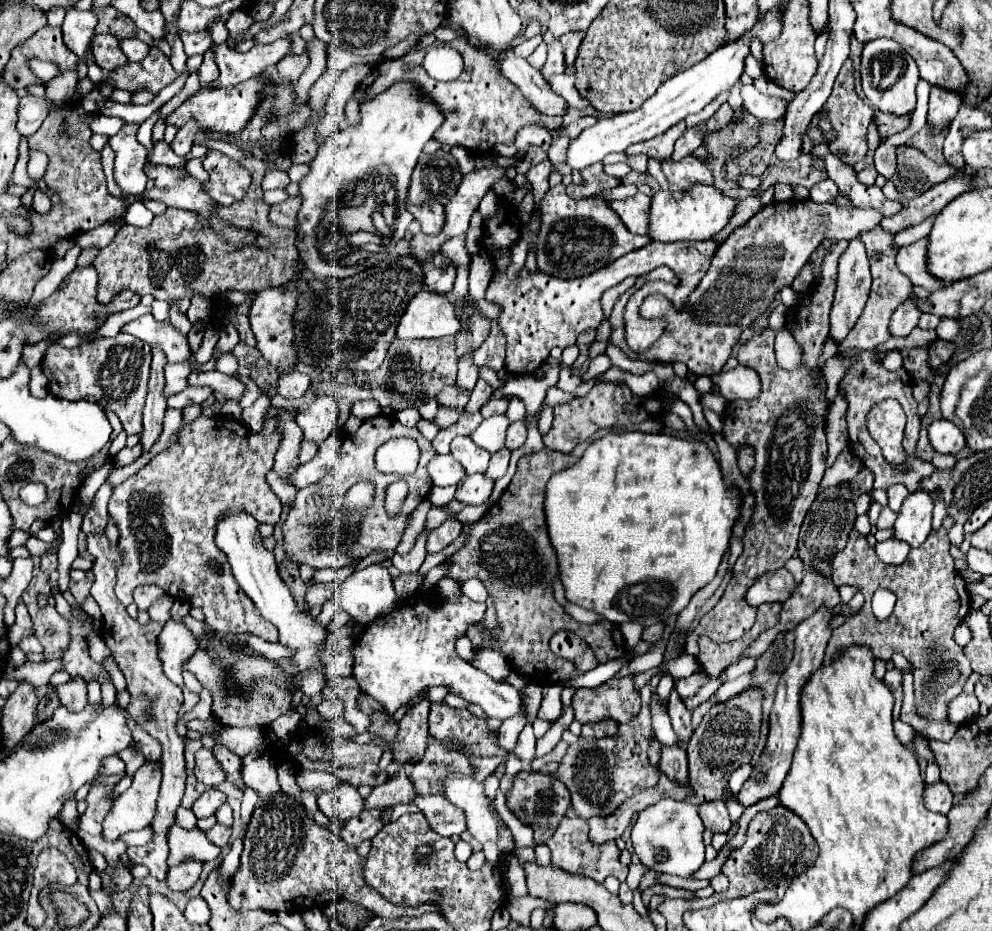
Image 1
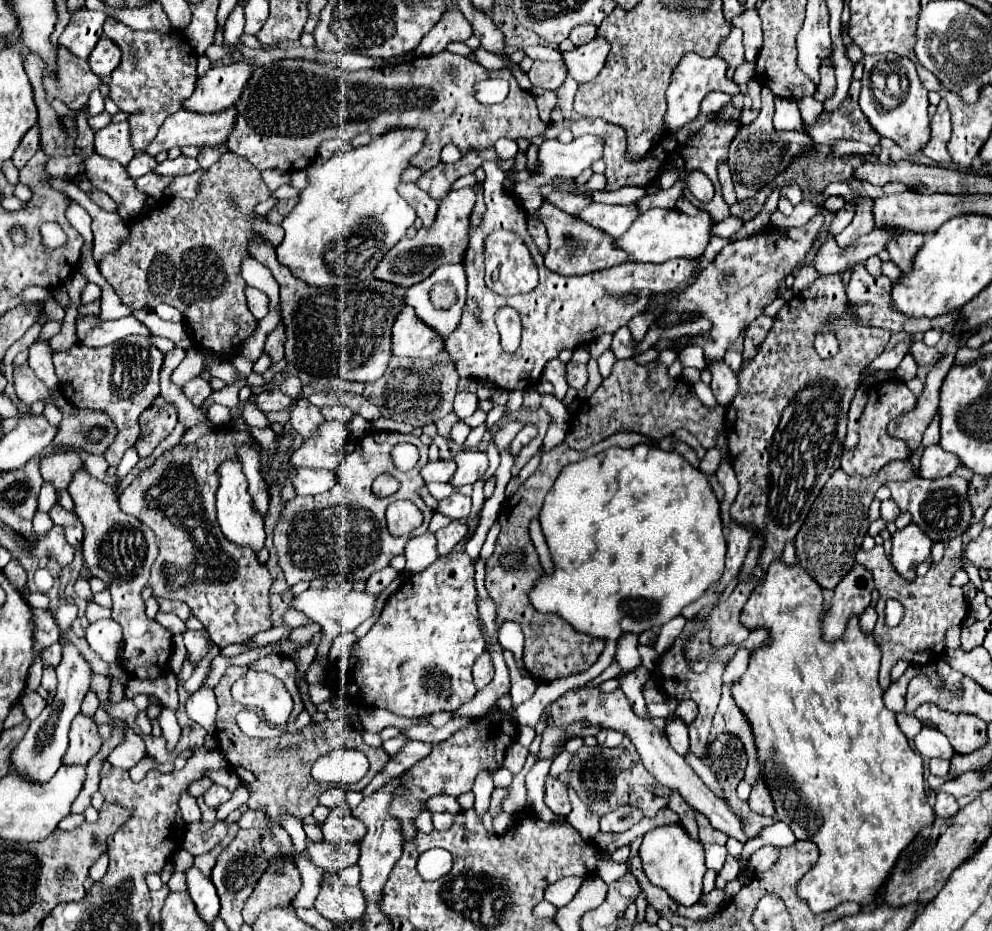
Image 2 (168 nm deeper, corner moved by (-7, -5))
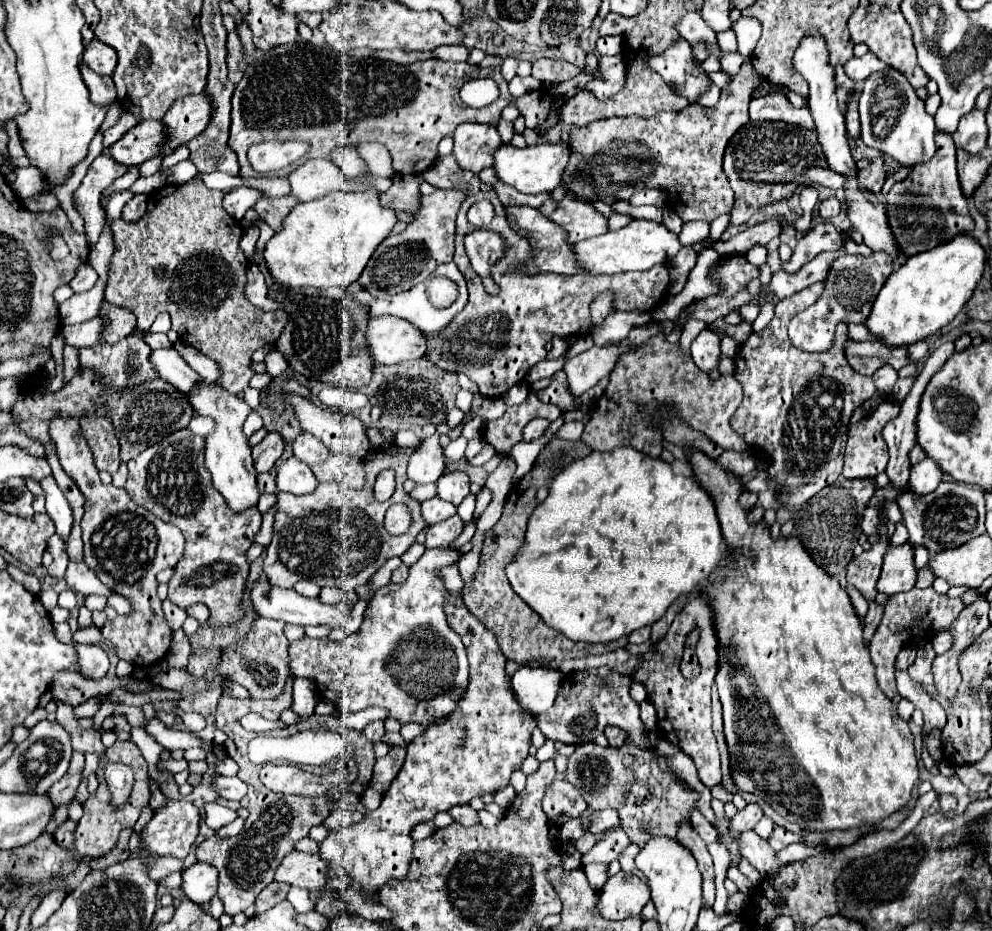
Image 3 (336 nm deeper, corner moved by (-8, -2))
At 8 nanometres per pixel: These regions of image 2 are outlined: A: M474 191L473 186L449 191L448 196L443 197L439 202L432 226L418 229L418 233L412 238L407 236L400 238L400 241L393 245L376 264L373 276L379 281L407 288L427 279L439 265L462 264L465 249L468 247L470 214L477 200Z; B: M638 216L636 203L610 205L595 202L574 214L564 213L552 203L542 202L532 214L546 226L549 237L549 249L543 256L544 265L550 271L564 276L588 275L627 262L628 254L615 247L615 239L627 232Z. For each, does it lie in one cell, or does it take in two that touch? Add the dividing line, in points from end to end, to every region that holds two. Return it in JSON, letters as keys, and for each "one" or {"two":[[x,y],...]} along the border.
{"A":"one","B":{"two":[[572,214],[599,228],[614,239]]}}

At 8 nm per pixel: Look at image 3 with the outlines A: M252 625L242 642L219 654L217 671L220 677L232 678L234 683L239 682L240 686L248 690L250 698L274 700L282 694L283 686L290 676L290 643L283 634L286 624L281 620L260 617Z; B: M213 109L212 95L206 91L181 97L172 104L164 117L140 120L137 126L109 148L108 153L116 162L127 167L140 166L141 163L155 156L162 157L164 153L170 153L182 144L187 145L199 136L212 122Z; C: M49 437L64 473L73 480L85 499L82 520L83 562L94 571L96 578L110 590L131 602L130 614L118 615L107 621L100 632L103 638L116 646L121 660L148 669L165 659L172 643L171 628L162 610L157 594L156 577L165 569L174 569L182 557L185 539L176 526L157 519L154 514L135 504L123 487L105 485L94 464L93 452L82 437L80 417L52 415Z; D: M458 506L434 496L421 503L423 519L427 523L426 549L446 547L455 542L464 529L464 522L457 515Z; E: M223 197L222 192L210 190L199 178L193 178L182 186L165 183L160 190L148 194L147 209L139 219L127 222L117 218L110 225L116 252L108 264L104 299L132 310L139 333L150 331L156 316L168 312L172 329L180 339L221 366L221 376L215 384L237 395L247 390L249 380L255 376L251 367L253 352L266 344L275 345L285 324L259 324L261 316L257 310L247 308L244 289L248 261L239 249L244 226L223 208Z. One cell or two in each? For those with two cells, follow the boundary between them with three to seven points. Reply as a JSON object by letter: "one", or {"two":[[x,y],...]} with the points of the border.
{"A":"one","B":{"two":[[161,118],[164,123],[165,133],[168,136],[163,144],[162,150],[164,152]]},"C":"one","D":{"two":[[456,515],[442,520],[428,526]]},"E":"one"}

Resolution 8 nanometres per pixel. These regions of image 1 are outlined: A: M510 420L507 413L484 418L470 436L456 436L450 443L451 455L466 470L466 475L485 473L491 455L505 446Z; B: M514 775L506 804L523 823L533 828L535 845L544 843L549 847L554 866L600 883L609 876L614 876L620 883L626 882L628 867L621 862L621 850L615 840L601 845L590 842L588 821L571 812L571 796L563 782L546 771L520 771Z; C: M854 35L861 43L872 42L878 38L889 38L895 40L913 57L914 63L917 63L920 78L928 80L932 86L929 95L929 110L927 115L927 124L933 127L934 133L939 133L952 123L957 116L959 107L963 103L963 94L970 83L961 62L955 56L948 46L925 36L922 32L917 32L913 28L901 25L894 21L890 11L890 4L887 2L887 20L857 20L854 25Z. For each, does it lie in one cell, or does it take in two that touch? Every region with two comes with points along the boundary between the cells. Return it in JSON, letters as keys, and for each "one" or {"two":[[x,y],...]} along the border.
{"A":{"two":[[469,437],[480,444],[491,454]]},"B":{"two":[[570,812],[556,827],[543,842]]},"C":{"two":[[933,86],[937,85],[947,90],[957,90],[962,94]]}}

